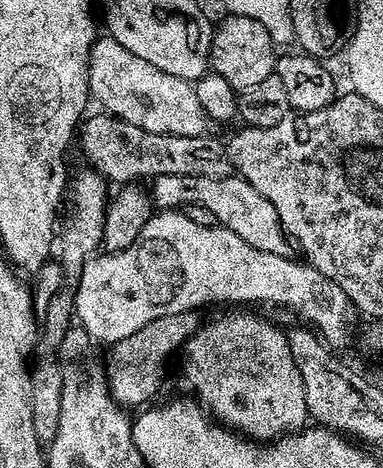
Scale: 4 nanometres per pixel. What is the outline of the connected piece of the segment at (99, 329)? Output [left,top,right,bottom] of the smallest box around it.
[74,212,354,352]

